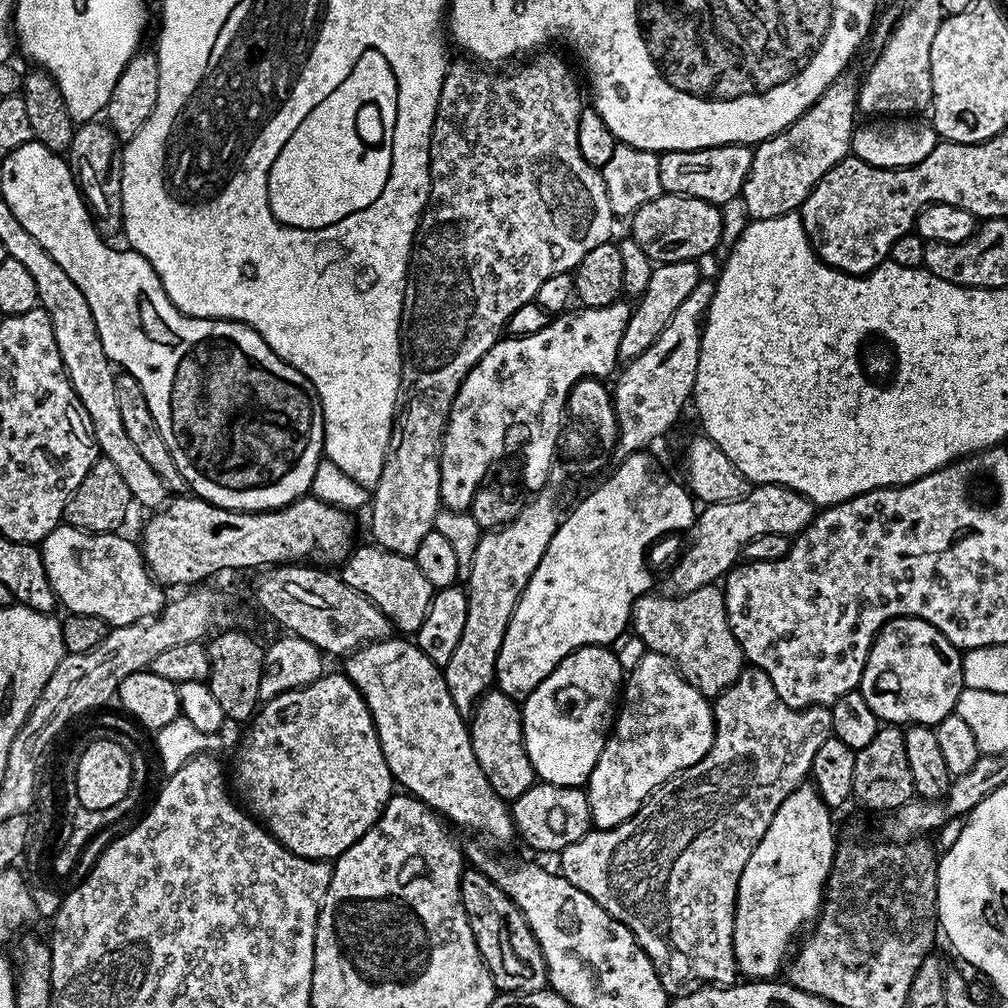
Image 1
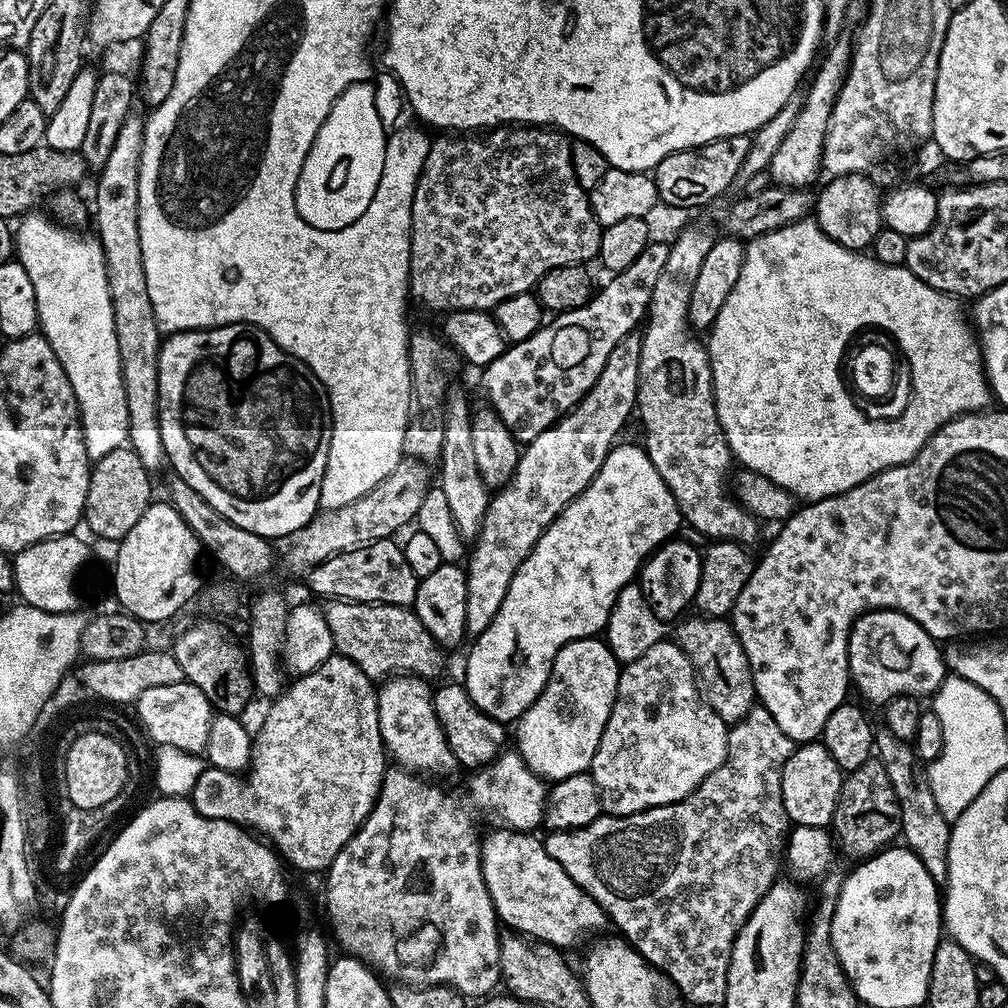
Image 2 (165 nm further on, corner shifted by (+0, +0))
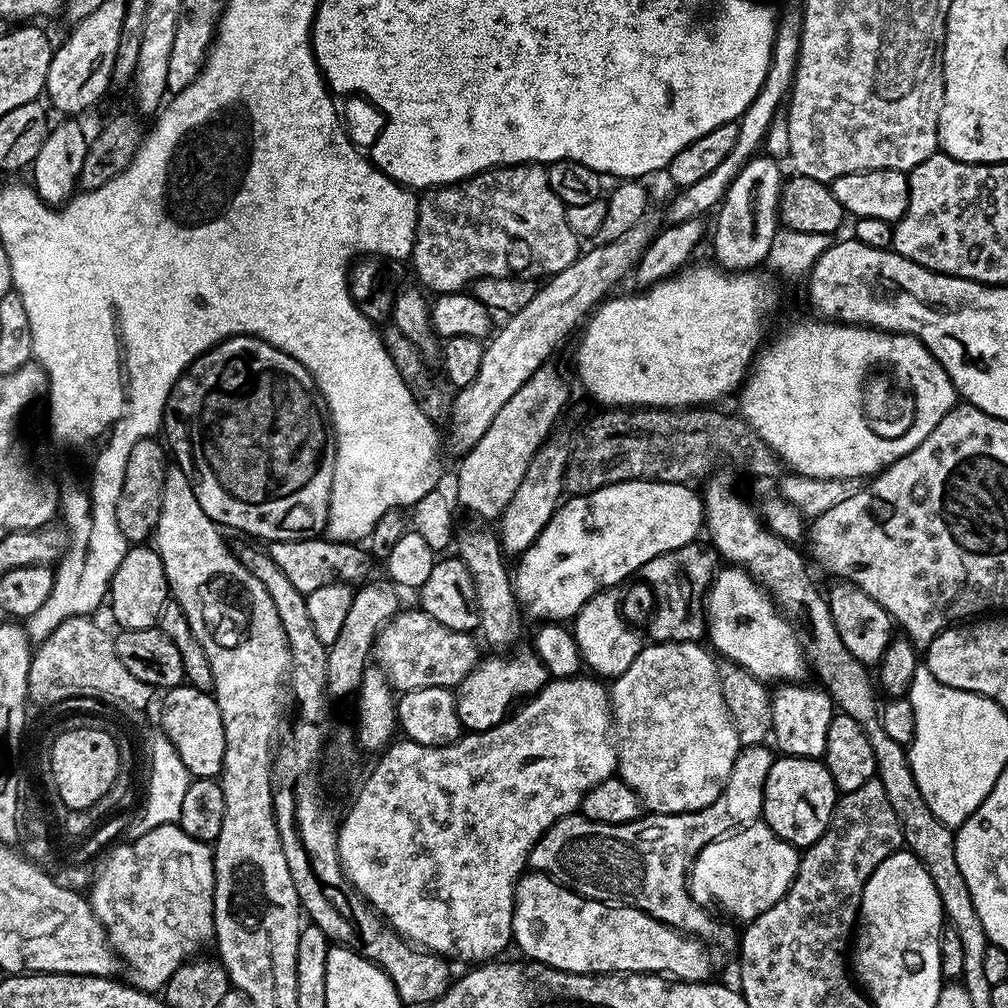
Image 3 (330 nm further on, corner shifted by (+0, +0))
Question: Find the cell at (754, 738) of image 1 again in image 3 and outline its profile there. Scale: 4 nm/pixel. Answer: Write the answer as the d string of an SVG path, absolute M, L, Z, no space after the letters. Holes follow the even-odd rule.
M767 743L749 744L741 747L740 753L734 758L734 770L730 770L730 778L726 778L726 786L722 790L722 794L718 794L718 798L714 799L710 805L697 812L669 812L667 814L644 814L640 819L630 822L629 824L595 824L593 820L585 820L583 815L573 814L564 816L558 822L554 822L554 826L550 826L550 830L546 830L546 834L542 834L542 838L538 838L538 842L532 847L532 853L528 855L527 867L534 872L542 872L545 876L551 876L553 880L563 884L565 888L570 888L580 896L585 896L588 900L603 900L611 902L616 906L627 906L637 908L646 913L650 918L654 918L662 924L668 924L681 933L699 938L701 941L712 944L728 944L733 943L734 932L728 928L723 928L719 924L717 917L711 911L705 908L699 908L692 900L692 895L688 892L688 870L691 868L694 858L699 854L707 844L720 839L721 836L727 836L733 830L739 830L745 824L753 824L755 820L761 819L764 810L764 791L766 790L766 774L770 774L770 766L774 759L774 752L771 747L768 749Z

